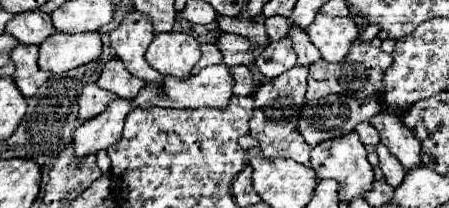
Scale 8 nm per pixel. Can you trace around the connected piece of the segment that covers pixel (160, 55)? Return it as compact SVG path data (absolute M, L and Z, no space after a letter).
M167 32L155 34L153 42L147 48L145 60L163 76L187 78L191 68L199 62L201 48L191 34Z

